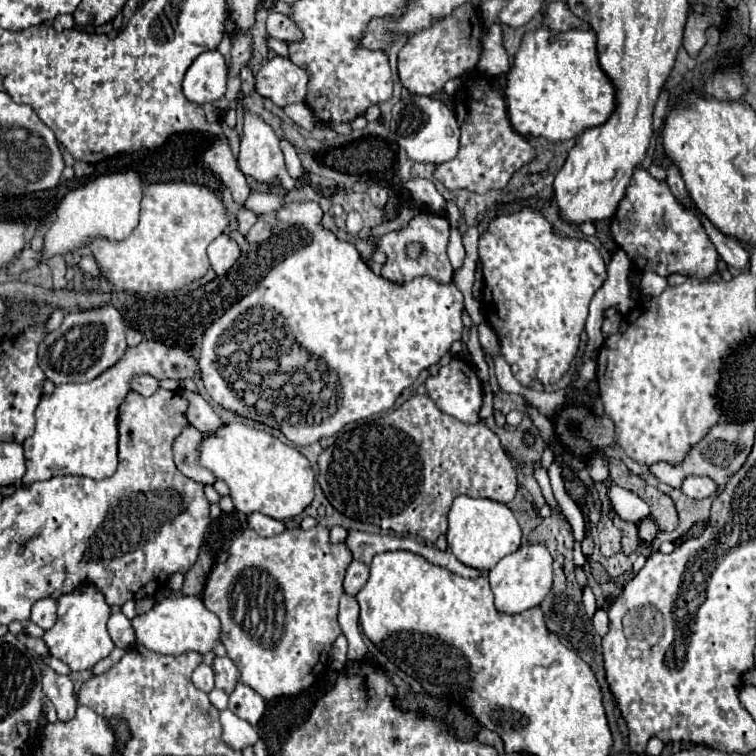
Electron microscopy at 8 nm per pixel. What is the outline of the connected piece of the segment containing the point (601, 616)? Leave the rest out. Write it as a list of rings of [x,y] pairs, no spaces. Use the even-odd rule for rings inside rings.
[[[596,609],[594,617],[592,617],[592,623],[594,623],[594,631],[598,635],[604,635],[608,631],[608,615],[604,609]]]

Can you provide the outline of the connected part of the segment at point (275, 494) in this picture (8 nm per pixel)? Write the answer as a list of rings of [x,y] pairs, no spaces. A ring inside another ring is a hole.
[[[230,423],[206,435],[200,447],[200,465],[226,481],[234,507],[246,515],[258,511],[286,521],[300,515],[314,499],[314,471],[308,459],[298,449],[244,423]]]

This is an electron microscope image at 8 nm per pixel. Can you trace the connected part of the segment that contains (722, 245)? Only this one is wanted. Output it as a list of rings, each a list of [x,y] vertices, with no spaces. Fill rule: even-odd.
[[[700,215],[702,217],[702,223],[706,225],[706,233],[708,233],[708,237],[712,239],[712,243],[716,245],[716,251],[720,253],[720,257],[730,265],[730,267],[734,267],[734,269],[746,269],[748,265],[750,265],[750,253],[738,243],[738,241],[734,241],[732,237],[726,237],[726,235],[722,235],[704,215]]]

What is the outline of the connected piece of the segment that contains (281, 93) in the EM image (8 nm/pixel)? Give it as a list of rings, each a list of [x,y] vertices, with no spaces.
[[[274,57],[256,73],[256,93],[278,107],[304,103],[308,93],[308,73],[290,59]]]

